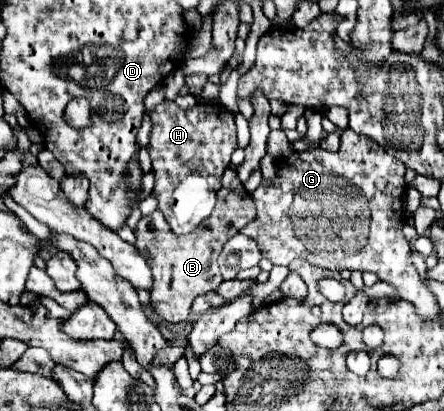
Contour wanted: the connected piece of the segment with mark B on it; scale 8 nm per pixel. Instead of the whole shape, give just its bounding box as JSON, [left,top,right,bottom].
[135,167,255,323]

